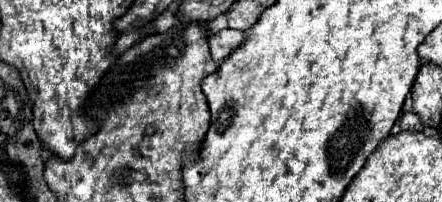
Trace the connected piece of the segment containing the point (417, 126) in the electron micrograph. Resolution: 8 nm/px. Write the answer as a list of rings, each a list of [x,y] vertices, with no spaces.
[[[407,112],[401,116],[399,120],[399,126],[401,130],[423,130],[423,124],[421,124],[421,118],[415,114],[415,112]]]

